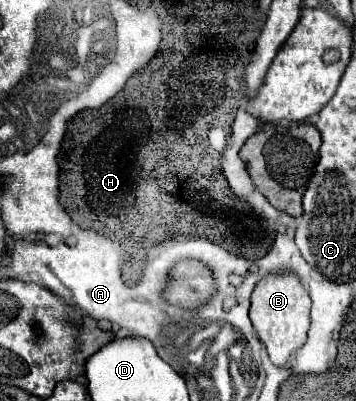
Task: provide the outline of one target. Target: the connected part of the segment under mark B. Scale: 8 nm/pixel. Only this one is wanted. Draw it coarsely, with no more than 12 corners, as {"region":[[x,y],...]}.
{"region":[[267,275],[249,317],[269,359],[303,347],[311,299],[291,275]]}

